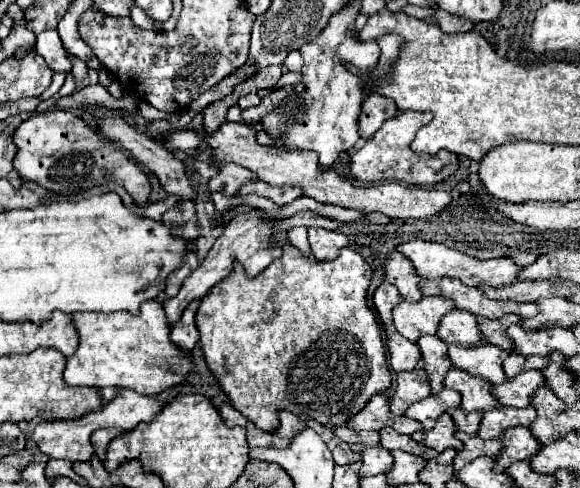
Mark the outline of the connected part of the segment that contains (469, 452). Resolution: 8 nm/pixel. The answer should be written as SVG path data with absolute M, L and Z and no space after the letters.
M457 431L455 433L457 439L463 441L463 449L457 451L453 463L455 463L455 469L461 469L463 465L471 463L473 459L481 457L481 455L489 455L489 457L495 457L499 451L501 451L501 439L491 439L491 441L485 441L477 435L467 435L467 433L461 433Z

